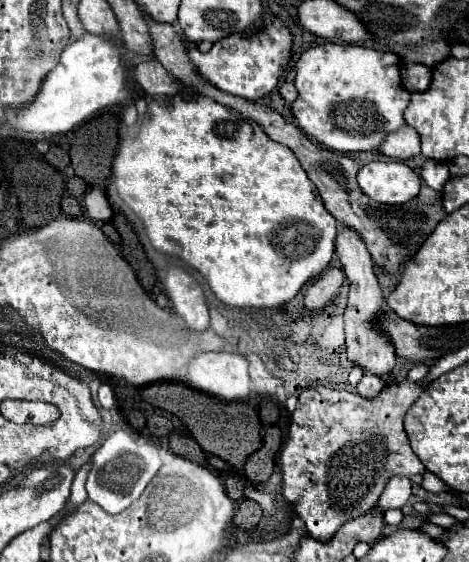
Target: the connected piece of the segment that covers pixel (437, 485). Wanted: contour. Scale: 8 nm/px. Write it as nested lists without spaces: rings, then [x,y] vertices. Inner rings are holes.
[[[425,471],[423,473],[423,481],[421,481],[421,485],[419,485],[421,489],[425,489],[425,491],[431,491],[431,493],[441,493],[441,491],[449,491],[449,487],[437,477],[437,475],[433,475],[433,473],[429,473],[429,471]]]

